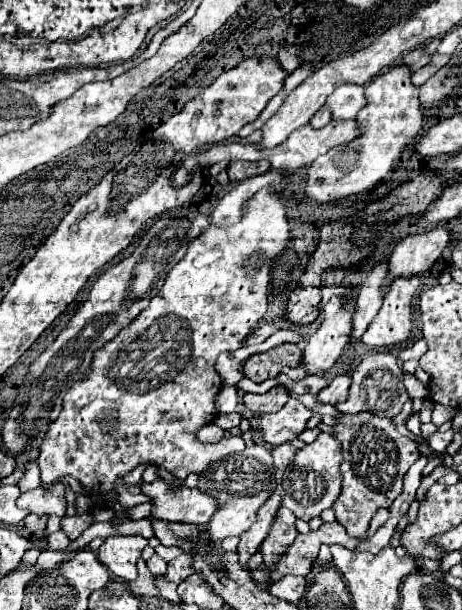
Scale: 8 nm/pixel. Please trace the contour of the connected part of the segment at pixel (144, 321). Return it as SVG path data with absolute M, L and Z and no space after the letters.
M262 188L252 200L250 204L246 204L246 208L242 210L242 218L238 224L234 226L226 226L226 228L218 228L216 224L210 224L198 238L194 238L190 244L188 244L188 252L184 256L184 260L180 260L166 276L166 282L162 286L162 290L150 300L150 306L146 310L142 310L136 320L132 324L128 324L112 342L108 342L104 348L96 350L94 352L94 364L92 364L92 370L88 372L86 380L80 380L74 384L74 388L70 388L64 396L64 408L60 412L60 416L50 424L50 430L40 446L40 458L38 458L38 466L40 466L40 472L42 472L42 484L52 484L56 482L58 478L62 476L72 476L76 478L82 488L86 488L88 492L82 492L78 498L76 498L76 516L82 516L82 514L88 514L92 508L96 506L102 506L106 502L106 492L114 492L116 490L116 498L120 500L122 506L130 508L130 506L136 506L136 504L142 504L142 502L150 502L148 496L142 494L140 486L142 482L138 484L126 484L122 478L132 472L136 466L140 464L154 464L154 466L160 466L160 468L166 468L172 476L176 476L178 480L184 480L188 474L192 472L202 472L208 468L208 464L214 464L218 460L222 460L224 456L230 456L230 454L236 454L236 452L242 452L244 450L244 440L241 436L233 436L230 430L225 430L224 437L216 442L216 444L200 444L196 440L196 432L212 422L214 414L216 414L216 406L214 406L214 398L216 394L220 392L222 388L222 380L218 376L218 372L214 370L214 364L216 364L216 358L218 354L222 352L230 352L230 350L238 350L246 336L252 332L254 324L266 314L266 308L268 308L268 286L270 286L270 266L272 266L272 260L286 248L288 244L288 238L290 238L290 228L288 228L288 220L286 220L286 206L284 206L284 200L280 198L278 192L268 192L266 188Z

